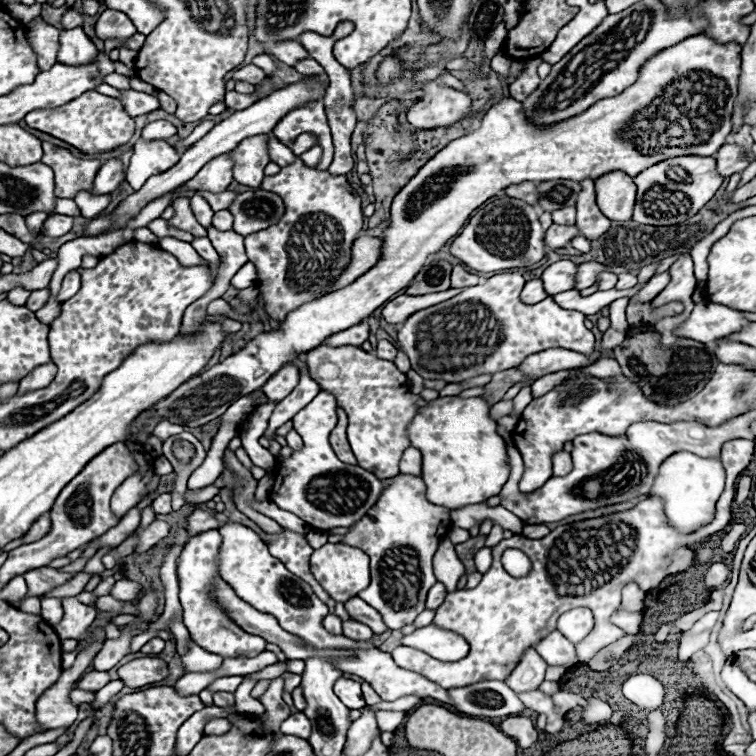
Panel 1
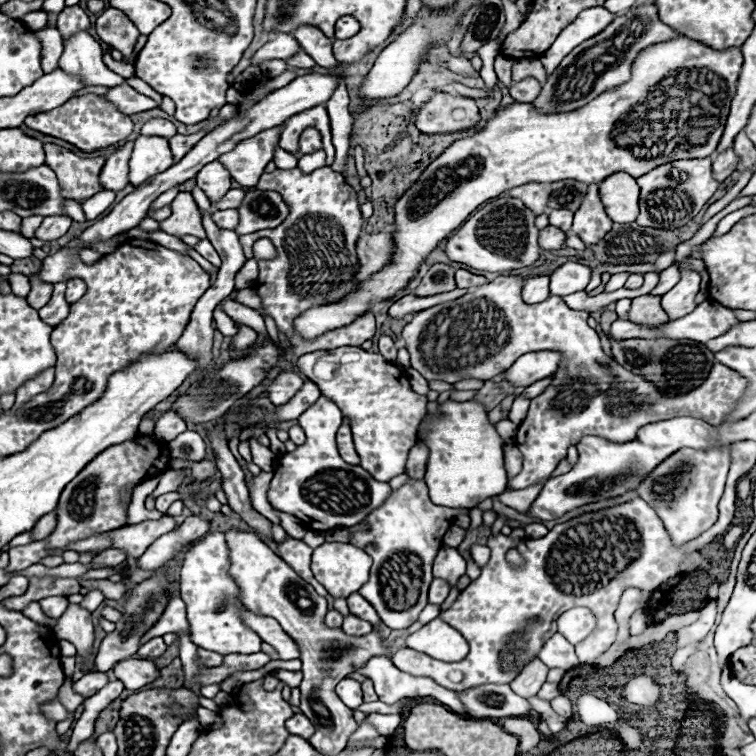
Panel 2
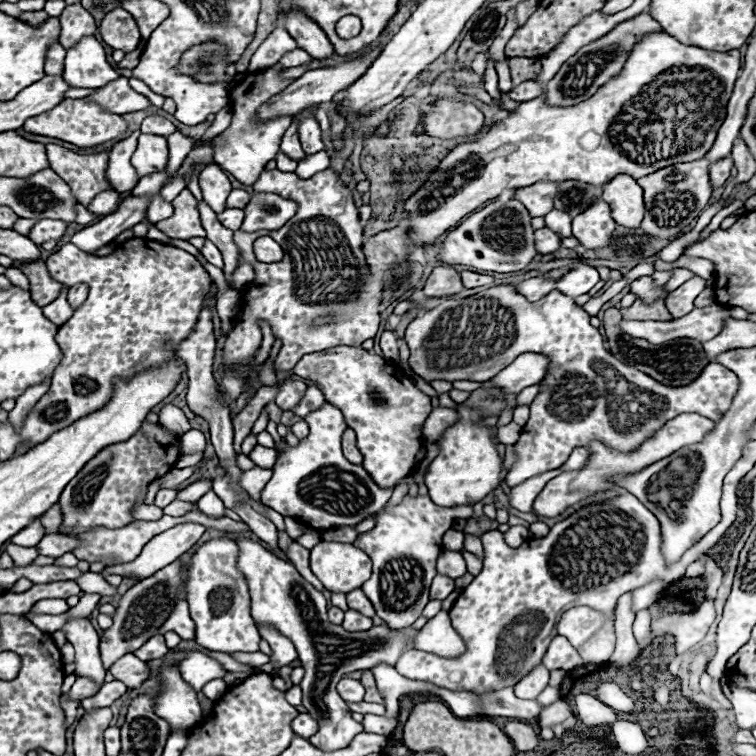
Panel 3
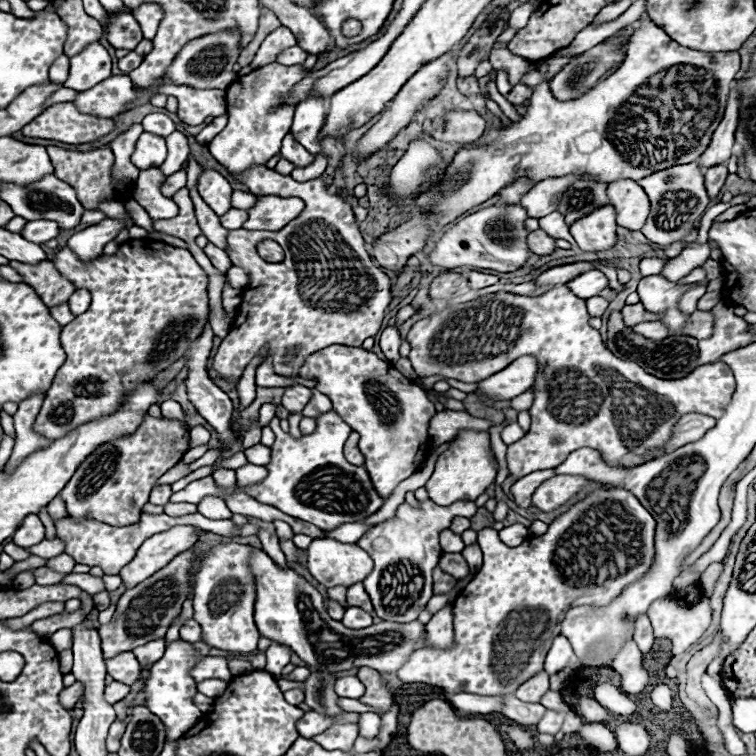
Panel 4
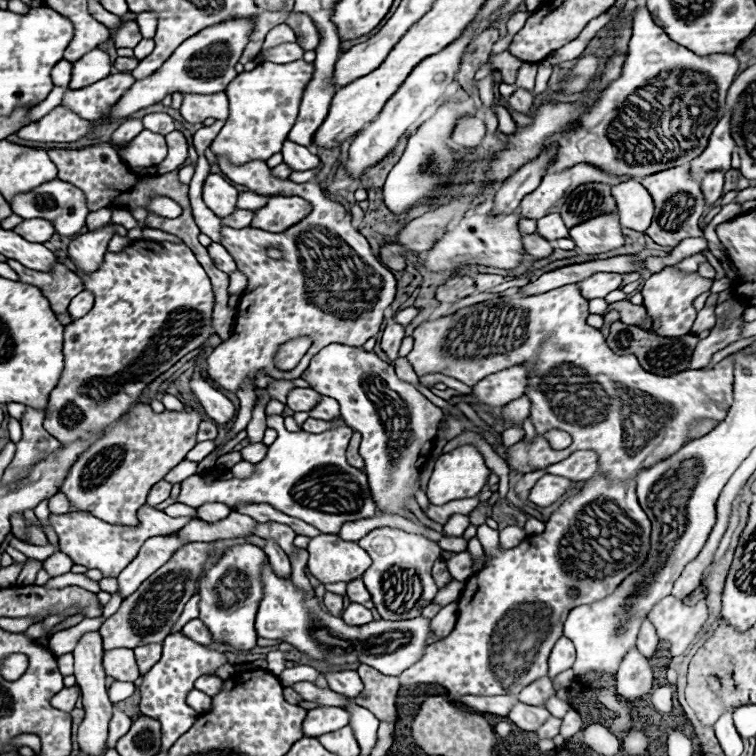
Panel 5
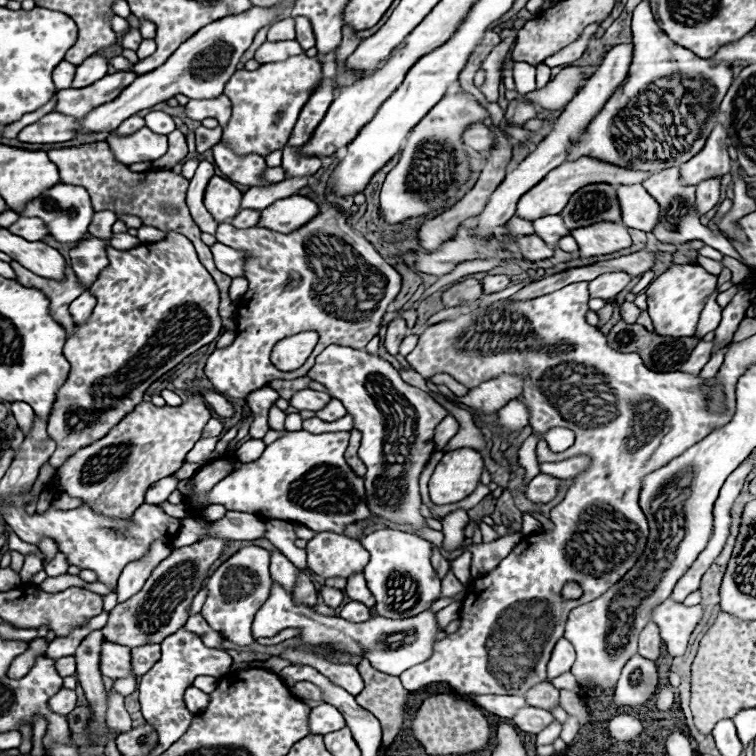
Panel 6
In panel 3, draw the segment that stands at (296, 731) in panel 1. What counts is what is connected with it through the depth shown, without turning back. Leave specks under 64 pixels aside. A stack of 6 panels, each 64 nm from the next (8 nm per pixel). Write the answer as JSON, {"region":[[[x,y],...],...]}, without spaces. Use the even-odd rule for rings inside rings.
{"region":[[[298,714],[290,726],[292,726],[294,734],[302,736],[302,738],[310,738],[318,732],[318,722],[310,714]]]}

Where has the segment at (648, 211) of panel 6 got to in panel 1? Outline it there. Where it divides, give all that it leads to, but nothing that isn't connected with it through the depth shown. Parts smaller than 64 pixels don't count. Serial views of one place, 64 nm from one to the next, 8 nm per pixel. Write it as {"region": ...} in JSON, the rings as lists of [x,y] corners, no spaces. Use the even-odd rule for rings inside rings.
{"region":[[[610,172],[594,180],[596,204],[610,220],[626,222],[632,218],[636,202],[636,186],[626,172]]]}

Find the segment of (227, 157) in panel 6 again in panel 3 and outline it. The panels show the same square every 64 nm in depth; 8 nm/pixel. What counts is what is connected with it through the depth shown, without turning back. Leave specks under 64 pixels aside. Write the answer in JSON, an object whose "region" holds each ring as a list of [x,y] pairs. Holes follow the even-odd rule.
{"region":[[[328,168],[314,178],[298,178],[294,172],[280,172],[280,170],[264,170],[260,178],[252,186],[256,192],[274,192],[284,198],[290,198],[298,202],[298,210],[294,218],[290,218],[288,224],[284,224],[280,230],[260,230],[260,232],[234,232],[234,242],[240,248],[240,260],[250,262],[252,256],[252,242],[260,236],[272,236],[284,250],[282,262],[256,262],[254,272],[256,278],[250,284],[250,288],[244,294],[244,314],[238,316],[234,330],[226,336],[224,344],[224,368],[238,368],[248,364],[254,358],[254,352],[260,348],[262,332],[256,324],[256,320],[266,320],[272,326],[272,332],[276,338],[282,340],[280,354],[276,358],[276,370],[286,372],[296,366],[296,362],[304,354],[320,352],[332,346],[360,346],[364,340],[374,338],[380,326],[380,312],[378,306],[382,302],[382,286],[384,282],[380,278],[370,276],[364,254],[362,254],[362,226],[358,208],[354,204],[352,192],[344,182],[338,178],[338,174]],[[318,316],[332,316],[334,322],[326,326],[312,328],[312,320]]]}

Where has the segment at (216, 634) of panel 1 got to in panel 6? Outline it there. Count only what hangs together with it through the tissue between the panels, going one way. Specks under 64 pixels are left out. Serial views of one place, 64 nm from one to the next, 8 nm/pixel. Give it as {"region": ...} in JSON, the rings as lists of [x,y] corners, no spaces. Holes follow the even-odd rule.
{"region":[[[246,546],[240,548],[234,556],[230,556],[220,568],[214,570],[214,574],[206,580],[206,602],[202,606],[202,616],[208,620],[208,624],[222,634],[224,640],[230,640],[238,646],[250,646],[254,642],[252,638],[252,620],[258,608],[266,602],[270,592],[270,552],[260,546]]]}

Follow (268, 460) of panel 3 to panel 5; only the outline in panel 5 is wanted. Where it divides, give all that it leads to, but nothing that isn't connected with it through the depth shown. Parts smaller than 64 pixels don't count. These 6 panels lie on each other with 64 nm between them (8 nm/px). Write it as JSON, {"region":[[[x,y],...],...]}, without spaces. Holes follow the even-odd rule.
{"region":[[[262,442],[258,444],[248,444],[244,450],[242,450],[242,456],[246,462],[252,462],[252,464],[258,464],[266,458],[266,452],[268,452],[268,446],[264,446]]]}

